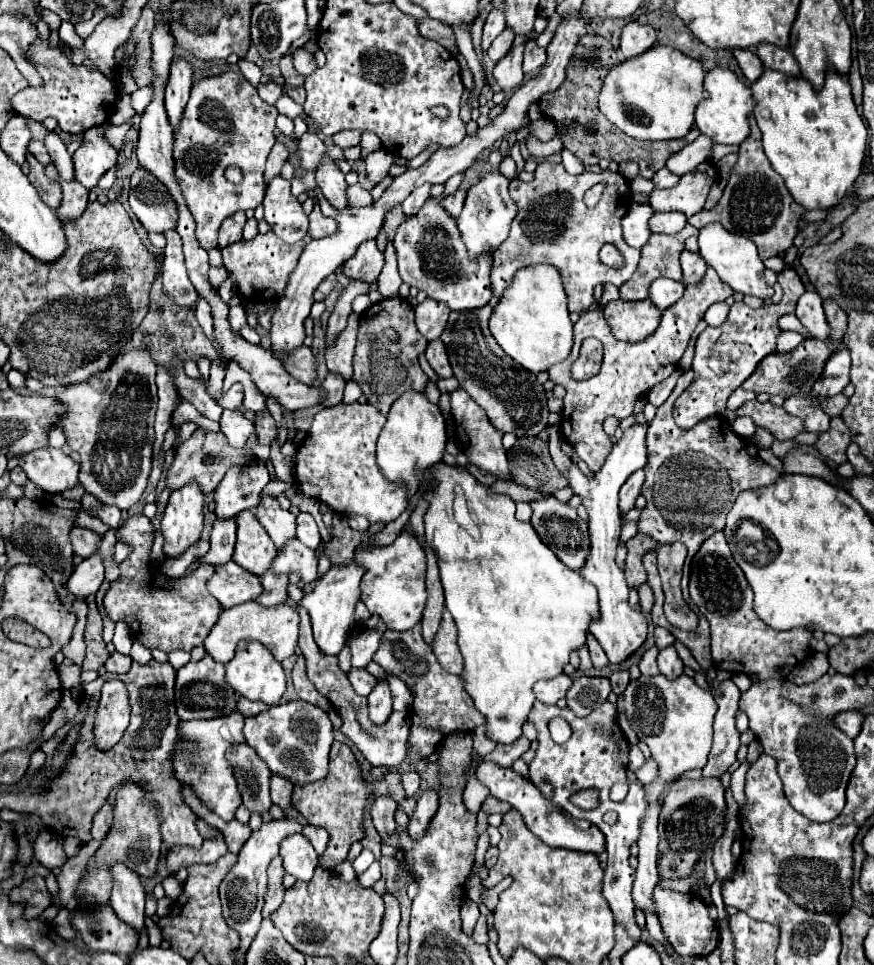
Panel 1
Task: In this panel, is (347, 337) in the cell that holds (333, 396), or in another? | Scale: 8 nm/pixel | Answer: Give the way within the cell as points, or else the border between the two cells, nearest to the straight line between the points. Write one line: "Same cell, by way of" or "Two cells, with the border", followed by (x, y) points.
Two cells, with the border (329, 371), (341, 374), (347, 381)

